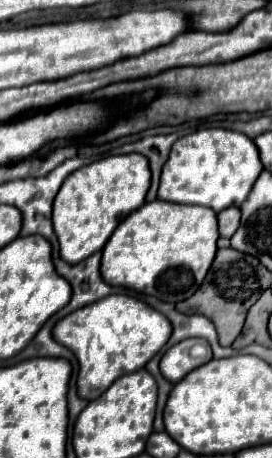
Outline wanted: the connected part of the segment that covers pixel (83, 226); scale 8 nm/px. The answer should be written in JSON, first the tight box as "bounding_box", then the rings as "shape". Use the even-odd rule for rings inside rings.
{"bounding_box":[53,153,149,265],"shape":[[[139,153],[105,157],[73,171],[53,201],[53,229],[59,239],[61,259],[73,265],[101,251],[113,229],[145,203],[149,181],[149,161]]]}

